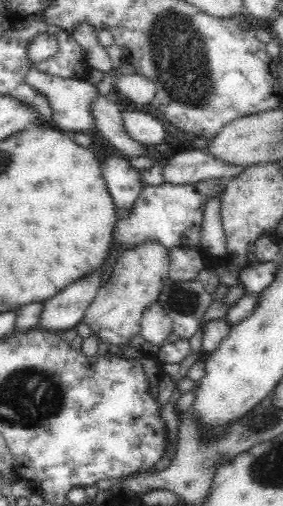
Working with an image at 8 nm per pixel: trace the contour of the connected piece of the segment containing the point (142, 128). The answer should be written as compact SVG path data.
M124 106L121 109L121 119L127 135L136 142L141 144L165 142L166 130L158 117L134 106Z

